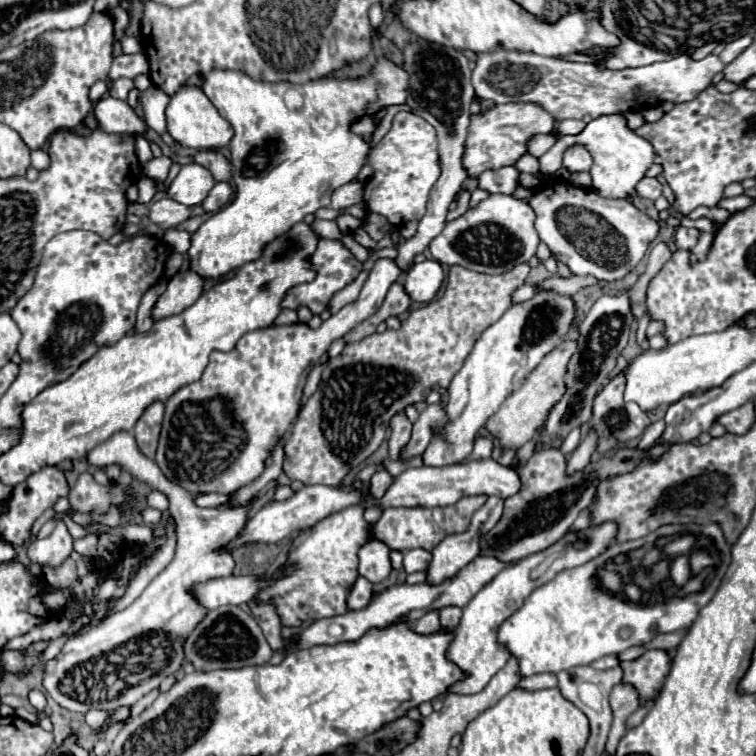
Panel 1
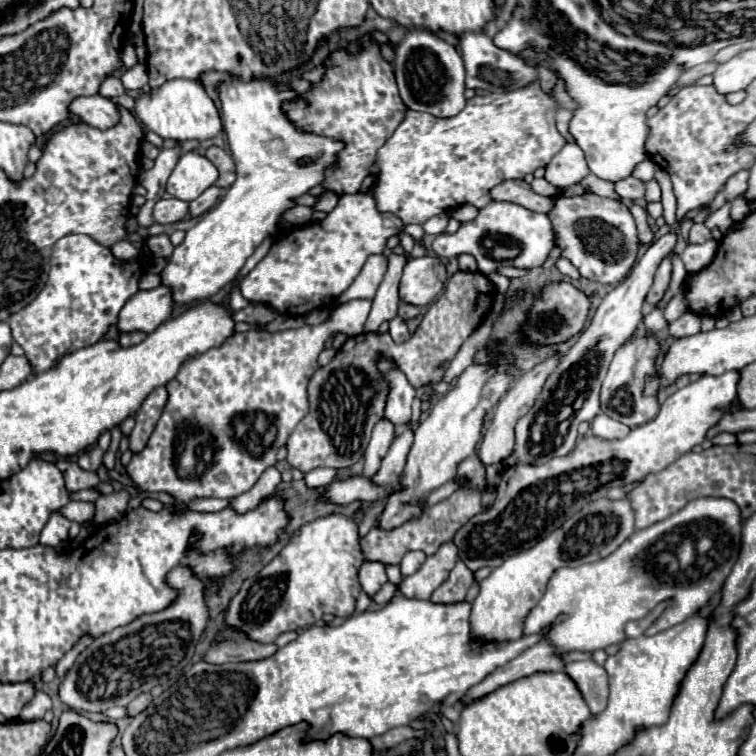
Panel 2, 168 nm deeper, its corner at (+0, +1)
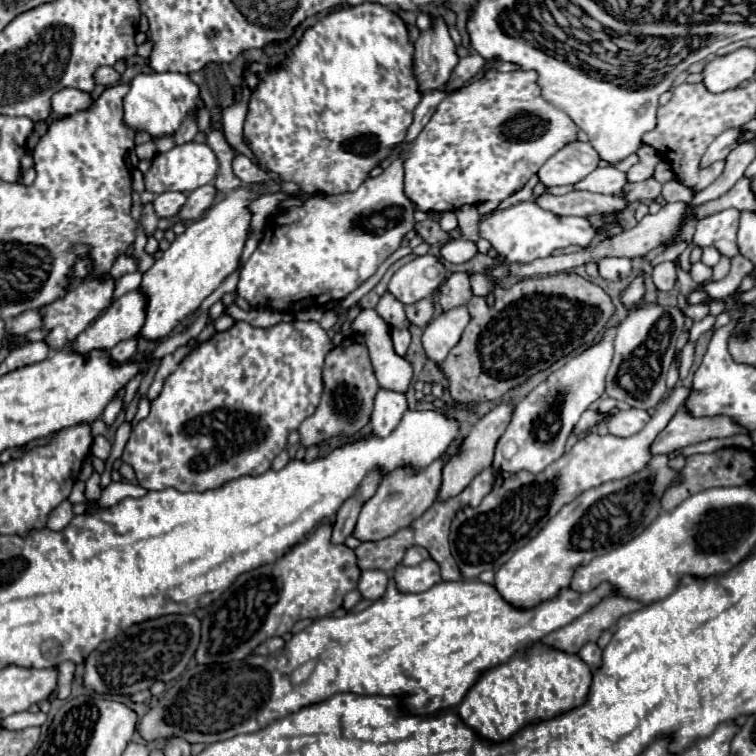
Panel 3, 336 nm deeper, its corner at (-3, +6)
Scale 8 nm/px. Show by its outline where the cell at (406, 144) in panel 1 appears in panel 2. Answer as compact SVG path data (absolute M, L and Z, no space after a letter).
M540 80L508 92L492 92L466 100L462 112L452 118L436 118L428 112L408 110L392 138L378 150L380 174L372 188L380 212L394 212L404 224L424 224L428 218L452 212L456 206L472 204L484 208L492 202L490 190L504 180L518 180L546 166L562 150L566 138L556 128L556 102L542 92Z

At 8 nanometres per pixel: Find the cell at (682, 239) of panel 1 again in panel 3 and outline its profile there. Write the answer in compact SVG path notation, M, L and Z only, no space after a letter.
M725 209L721 213L709 215L697 223L693 243L699 247L717 247L721 255L735 257L739 253L737 247L737 225L739 225L739 211Z

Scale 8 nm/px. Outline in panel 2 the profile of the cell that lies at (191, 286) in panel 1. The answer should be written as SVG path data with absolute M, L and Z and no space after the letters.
M168 288L138 290L118 314L118 332L152 332L168 320L172 312L172 296Z

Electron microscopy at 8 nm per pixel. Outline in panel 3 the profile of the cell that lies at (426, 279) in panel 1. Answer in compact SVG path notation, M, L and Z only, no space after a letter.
M427 253L405 263L389 281L389 291L401 303L417 303L431 297L447 279L447 269L439 257Z

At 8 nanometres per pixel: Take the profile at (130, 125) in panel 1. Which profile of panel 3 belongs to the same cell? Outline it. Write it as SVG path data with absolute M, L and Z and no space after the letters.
M61 89L59 93L53 95L51 99L53 105L53 113L55 115L73 115L77 111L83 111L85 107L93 105L93 97L85 91L77 91L77 89Z

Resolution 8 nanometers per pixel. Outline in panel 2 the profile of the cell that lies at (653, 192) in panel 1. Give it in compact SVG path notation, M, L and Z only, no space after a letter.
M632 176L614 182L614 192L620 196L622 202L626 200L640 200L644 198L644 184L640 180L634 180Z

